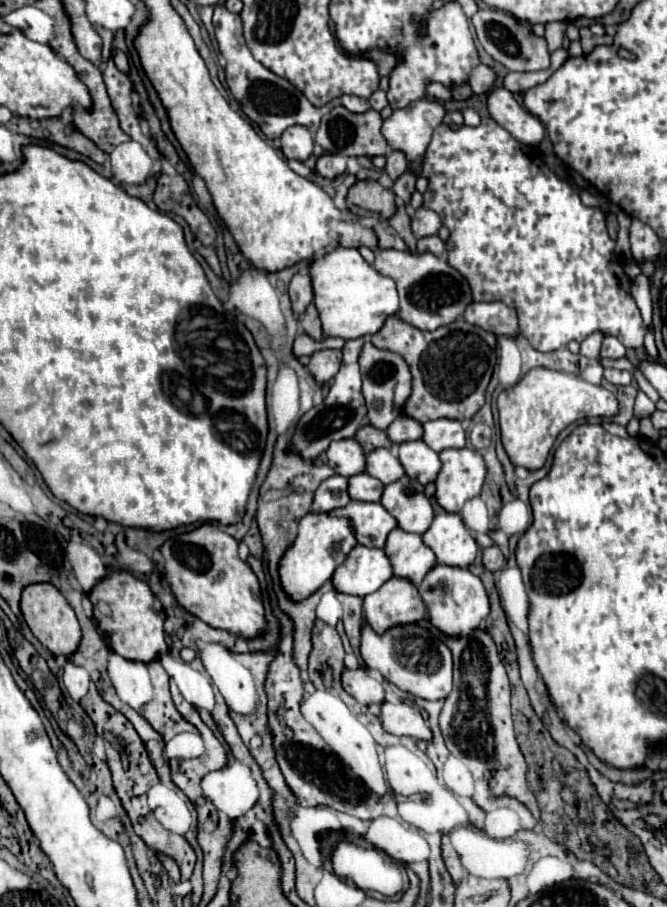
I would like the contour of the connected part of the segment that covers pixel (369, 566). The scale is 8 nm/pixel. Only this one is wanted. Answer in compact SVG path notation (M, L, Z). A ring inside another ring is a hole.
M357 544L345 562L335 570L333 584L337 592L367 596L379 590L393 576L393 566L381 548Z

